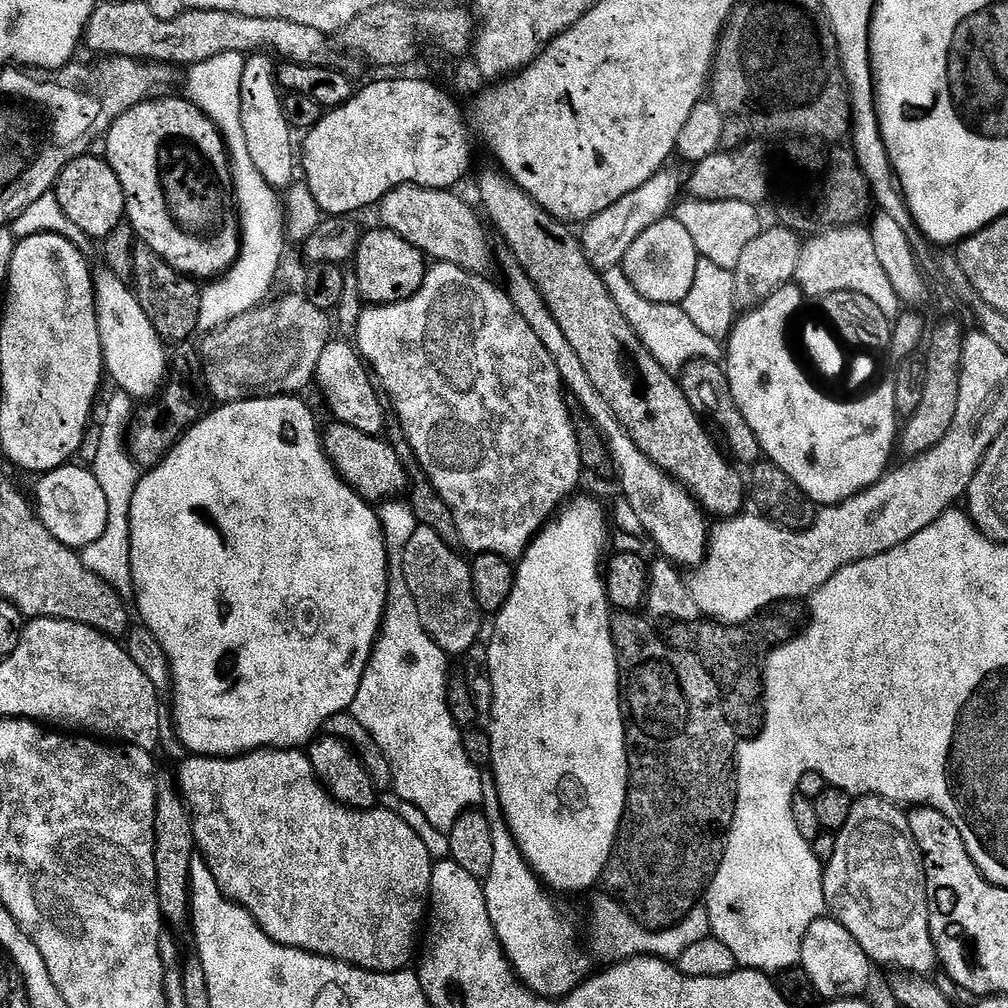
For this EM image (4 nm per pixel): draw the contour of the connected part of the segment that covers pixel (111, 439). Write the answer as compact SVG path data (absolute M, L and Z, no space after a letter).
M119 390L113 391L108 405L104 408L104 421L100 424L100 437L96 440L96 453L92 456L90 471L98 478L98 486L102 486L102 494L106 494L106 530L102 530L102 538L82 550L86 570L98 574L126 602L133 599L136 587L132 581L132 519L130 506L134 502L134 490L138 490L138 482L142 469L134 462L128 452L128 429L134 419L134 401L130 394Z

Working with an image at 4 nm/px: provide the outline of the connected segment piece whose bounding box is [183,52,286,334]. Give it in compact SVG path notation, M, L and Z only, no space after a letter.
M243 52L218 54L218 58L206 58L206 62L198 62L187 69L188 77L184 80L183 95L194 106L198 106L198 110L202 110L202 114L206 114L210 122L214 122L214 126L222 134L225 146L228 147L228 159L232 162L232 185L236 191L236 210L240 222L240 257L229 266L223 276L209 283L200 293L199 331L204 334L212 333L215 328L221 328L226 322L260 307L269 299L268 291L271 290L272 283L280 272L280 259L284 256L284 244L286 245L281 193L272 188L270 182L262 178L258 166L254 166L254 158L250 158L250 149L246 146L246 133L242 131L242 70L245 59Z

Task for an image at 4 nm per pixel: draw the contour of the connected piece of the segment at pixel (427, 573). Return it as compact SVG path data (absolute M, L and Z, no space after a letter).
M423 526L416 527L414 534L410 534L410 538L403 541L402 548L404 548L404 553L398 560L398 567L404 571L404 581L406 586L410 586L410 594L414 594L414 606L418 606L418 618L422 618L422 626L426 630L426 634L430 634L432 641L449 657L463 657L481 639L482 613L474 598L471 563L467 559L464 561L459 556L461 553L457 549L442 542L442 538L438 538L438 534L434 534L434 530Z

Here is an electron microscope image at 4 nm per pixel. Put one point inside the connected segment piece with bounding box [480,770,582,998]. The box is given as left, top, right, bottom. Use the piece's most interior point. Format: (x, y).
(541, 946)

